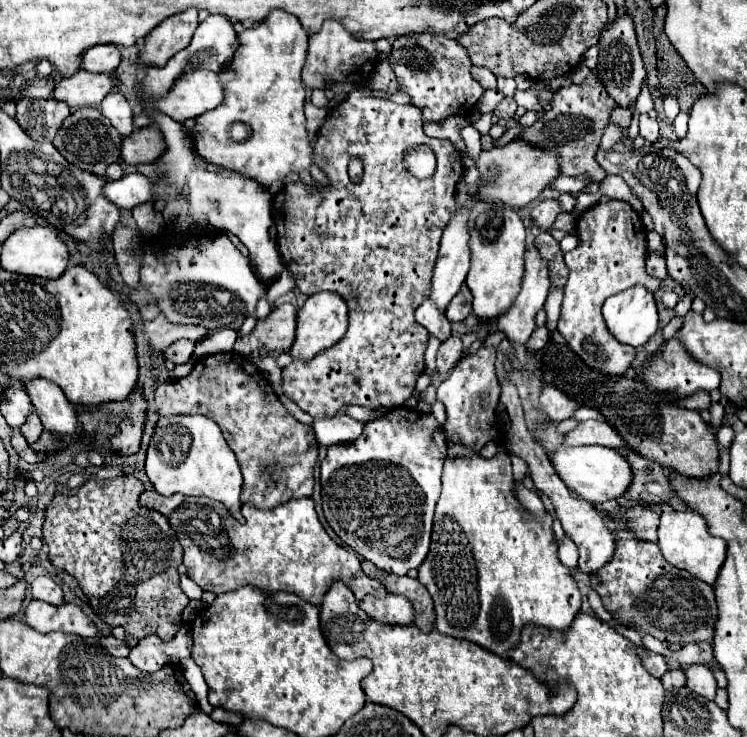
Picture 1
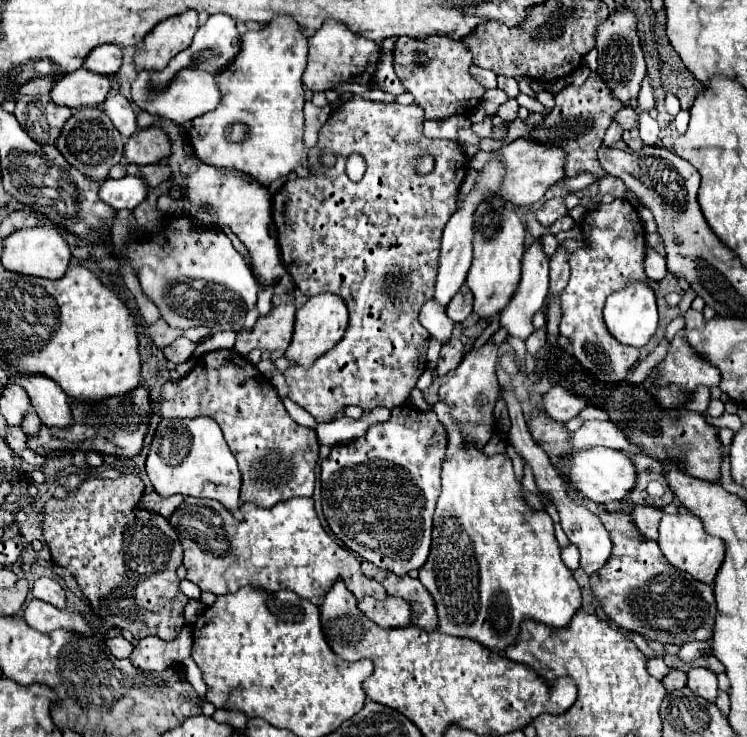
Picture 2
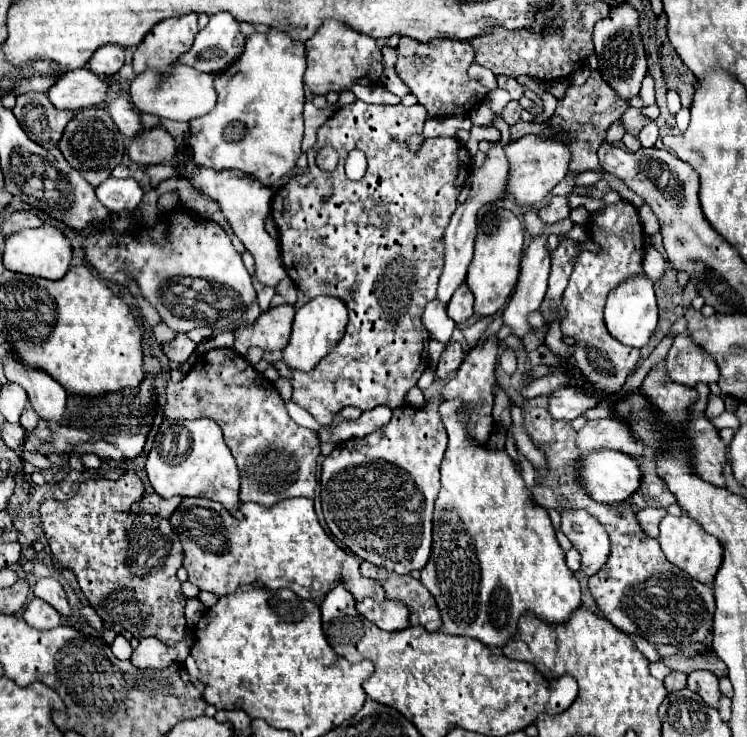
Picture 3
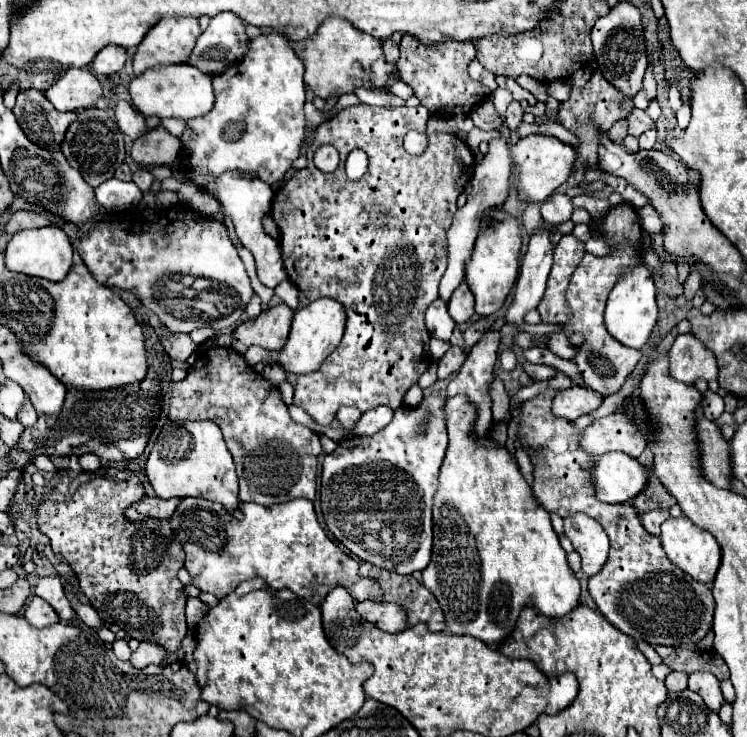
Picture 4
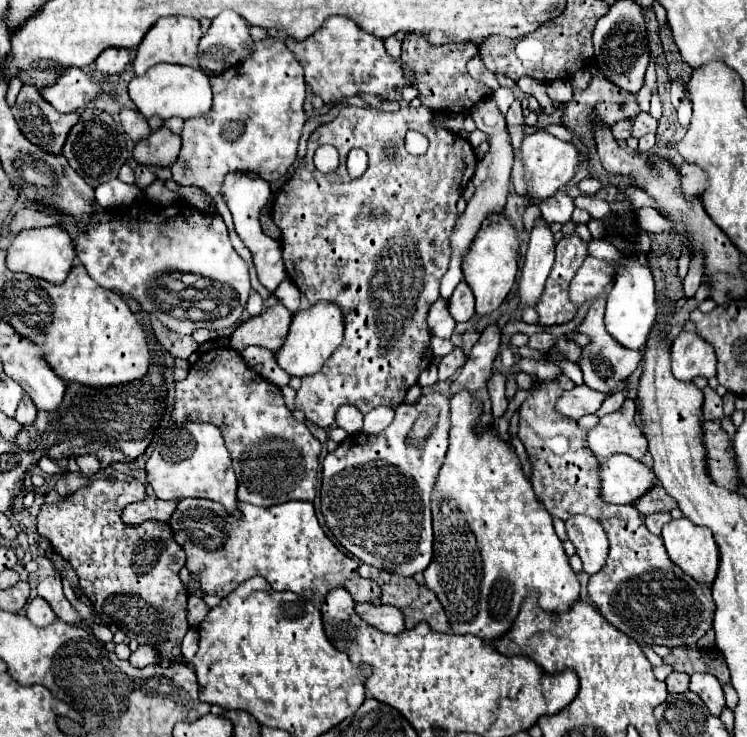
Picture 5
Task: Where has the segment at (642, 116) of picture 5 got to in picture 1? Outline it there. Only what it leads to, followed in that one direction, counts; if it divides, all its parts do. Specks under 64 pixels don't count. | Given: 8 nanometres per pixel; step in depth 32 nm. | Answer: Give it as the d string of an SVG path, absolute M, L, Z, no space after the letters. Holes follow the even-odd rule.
M614 108L612 112L610 112L610 122L612 124L618 124L618 126L622 126L622 128L628 128L630 126L630 120L632 120L632 112L630 110L624 110L624 108Z

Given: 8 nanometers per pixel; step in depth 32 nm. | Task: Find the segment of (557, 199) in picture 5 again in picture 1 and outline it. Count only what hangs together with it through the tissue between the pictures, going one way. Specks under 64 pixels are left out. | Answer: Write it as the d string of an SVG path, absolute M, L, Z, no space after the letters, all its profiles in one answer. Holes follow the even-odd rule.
M542 200L542 202L538 202L538 204L532 206L530 218L532 218L532 222L534 222L538 228L550 230L552 224L554 224L554 220L556 220L556 214L558 214L558 212L562 212L562 208L558 206L556 200Z

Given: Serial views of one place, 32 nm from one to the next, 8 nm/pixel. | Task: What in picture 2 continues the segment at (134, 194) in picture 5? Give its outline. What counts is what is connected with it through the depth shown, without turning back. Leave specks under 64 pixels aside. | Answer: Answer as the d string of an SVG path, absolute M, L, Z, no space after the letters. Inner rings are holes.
M124 176L120 180L106 178L100 188L100 198L104 198L104 202L116 210L132 210L132 206L146 200L148 192L150 186L142 176Z

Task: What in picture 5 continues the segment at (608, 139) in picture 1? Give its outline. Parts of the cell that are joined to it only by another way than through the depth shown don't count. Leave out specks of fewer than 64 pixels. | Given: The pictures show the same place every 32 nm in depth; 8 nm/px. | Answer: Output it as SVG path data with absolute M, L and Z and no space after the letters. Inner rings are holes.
M620 120L612 126L612 136L614 140L626 140L630 136L630 120Z

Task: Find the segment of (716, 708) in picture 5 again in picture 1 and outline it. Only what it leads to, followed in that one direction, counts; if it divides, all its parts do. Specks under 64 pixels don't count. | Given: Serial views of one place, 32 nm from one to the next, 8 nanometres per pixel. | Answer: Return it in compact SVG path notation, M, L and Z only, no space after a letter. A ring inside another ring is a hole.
M690 664L686 670L686 686L708 698L708 700L714 700L714 694L716 694L716 680L712 676L712 672L706 668L706 666L700 666L700 664Z

